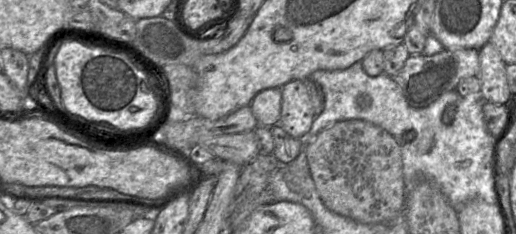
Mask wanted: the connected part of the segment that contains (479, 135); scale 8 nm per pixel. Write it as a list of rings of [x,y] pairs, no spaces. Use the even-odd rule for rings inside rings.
[[[361,61],[354,63],[353,65],[351,65],[350,67],[348,67],[344,70],[334,70],[334,71],[318,70],[318,71],[315,71],[308,78],[306,78],[302,81],[305,82],[306,80],[315,82],[322,88],[324,97],[325,97],[325,105],[324,105],[324,109],[322,110],[322,112],[318,116],[316,116],[316,118],[314,119],[311,129],[308,131],[308,133],[303,138],[301,138],[304,145],[306,144],[306,142],[313,140],[313,138],[320,131],[322,131],[323,129],[325,129],[327,127],[332,126],[333,124],[335,124],[337,122],[345,121],[345,120],[354,120],[354,119],[368,121],[368,122],[371,122],[371,123],[385,129],[388,133],[390,133],[395,138],[397,144],[400,146],[402,161],[403,161],[403,177],[404,177],[404,184],[405,184],[405,188],[406,188],[406,196],[407,196],[409,187],[413,186],[413,181],[415,181],[417,176],[425,175],[427,177],[431,177],[437,183],[437,185],[440,187],[441,191],[446,196],[446,198],[448,199],[450,204],[456,210],[457,210],[457,207],[459,207],[461,204],[463,204],[467,200],[473,199],[473,198],[481,198],[484,201],[486,201],[487,203],[494,204],[495,196],[494,196],[494,192],[493,192],[493,188],[492,188],[492,177],[491,177],[491,173],[490,173],[490,157],[491,157],[491,150],[492,150],[492,144],[493,144],[494,137],[487,130],[487,127],[486,127],[486,124],[484,121],[482,106],[483,106],[485,100],[483,99],[480,92],[470,93],[467,96],[460,96],[456,90],[451,90],[451,91],[443,93],[432,104],[430,104],[427,107],[420,108],[420,109],[413,108],[408,104],[401,87],[397,84],[397,82],[392,77],[390,77],[386,74],[380,74],[380,75],[374,76],[374,77],[369,76],[364,71]],[[361,95],[368,95],[370,97],[371,104],[369,107],[362,108],[358,104],[358,98]],[[450,104],[457,104],[457,110],[456,110],[454,120],[452,121],[451,124],[447,125],[447,124],[443,123],[442,115],[443,115],[445,108]]]

